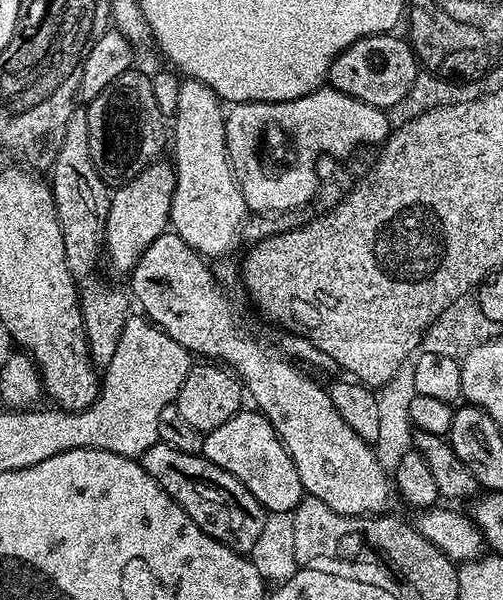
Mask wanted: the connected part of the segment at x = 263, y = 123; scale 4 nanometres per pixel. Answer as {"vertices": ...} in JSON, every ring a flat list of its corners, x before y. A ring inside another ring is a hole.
{"vertices":[[330,85,321,86,300,99,280,103,234,104,225,115,225,141,231,169,239,182,248,212,295,211,305,206,314,197,315,190,321,187,315,164,324,157,344,157,353,154,358,147,382,144,393,130,387,115,384,108,357,101,357,97,349,97]]}

